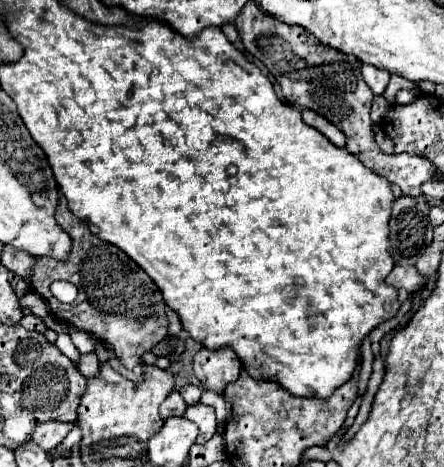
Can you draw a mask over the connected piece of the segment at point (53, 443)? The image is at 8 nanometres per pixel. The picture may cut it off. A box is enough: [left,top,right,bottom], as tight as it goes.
[31,421,75,451]

